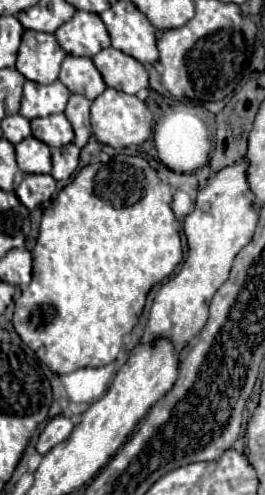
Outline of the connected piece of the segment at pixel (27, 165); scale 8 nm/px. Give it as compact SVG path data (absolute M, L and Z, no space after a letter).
M28 137L16 145L16 161L24 173L50 173L50 147L36 137Z

